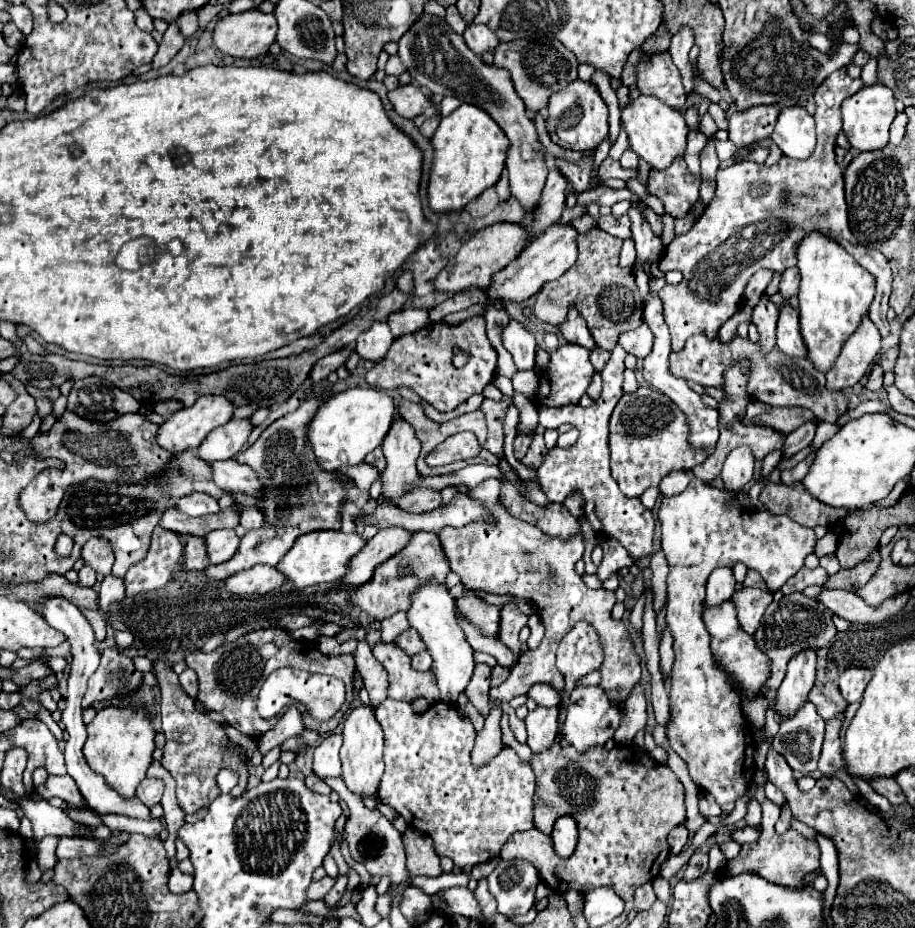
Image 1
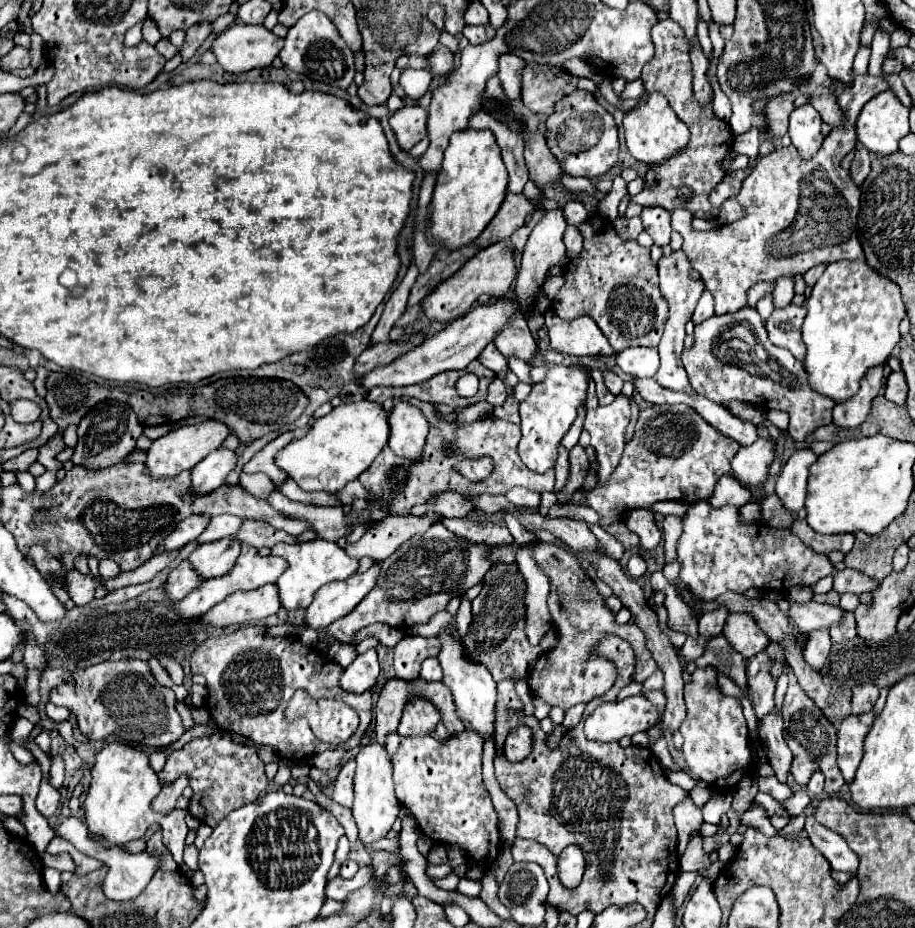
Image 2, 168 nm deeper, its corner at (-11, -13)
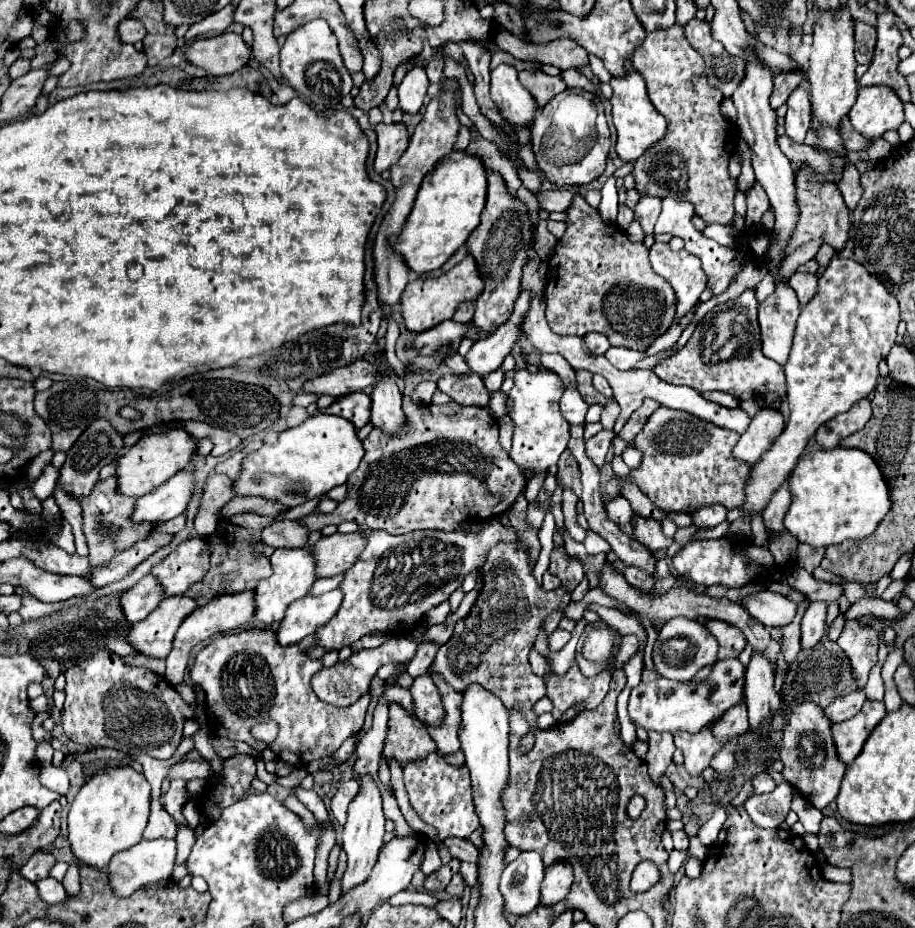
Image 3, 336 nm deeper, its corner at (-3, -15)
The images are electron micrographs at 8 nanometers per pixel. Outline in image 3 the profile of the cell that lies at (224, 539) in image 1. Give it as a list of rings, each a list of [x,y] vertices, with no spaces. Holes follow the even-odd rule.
[[[189,538],[153,566],[151,574],[161,584],[165,596],[179,596],[189,584],[201,580],[205,570],[209,570],[209,544],[201,538]]]

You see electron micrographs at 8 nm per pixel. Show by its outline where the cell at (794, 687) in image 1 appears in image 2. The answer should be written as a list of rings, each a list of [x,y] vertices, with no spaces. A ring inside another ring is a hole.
[[[813,630],[813,632],[809,632],[809,642],[805,646],[803,658],[815,672],[821,672],[821,668],[827,662],[829,650],[831,650],[829,630]]]

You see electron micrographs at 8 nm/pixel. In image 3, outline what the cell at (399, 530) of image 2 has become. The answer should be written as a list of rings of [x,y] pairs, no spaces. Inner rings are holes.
[[[335,532],[333,536],[321,536],[311,546],[315,558],[315,576],[327,578],[347,572],[361,554],[361,548],[365,548],[365,536],[361,536],[361,532]]]

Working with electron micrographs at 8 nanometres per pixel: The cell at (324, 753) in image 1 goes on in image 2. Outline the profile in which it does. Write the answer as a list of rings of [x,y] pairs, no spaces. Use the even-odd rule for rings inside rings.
[[[347,760],[333,782],[333,800],[347,808],[351,808],[353,802],[353,774],[355,774],[355,762]]]

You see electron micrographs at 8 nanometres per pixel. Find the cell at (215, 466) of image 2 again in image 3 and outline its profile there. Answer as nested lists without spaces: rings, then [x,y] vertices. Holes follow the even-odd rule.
[[[189,470],[177,472],[171,480],[167,480],[153,492],[137,498],[131,520],[135,524],[157,524],[183,514],[191,498],[191,486],[193,474]]]

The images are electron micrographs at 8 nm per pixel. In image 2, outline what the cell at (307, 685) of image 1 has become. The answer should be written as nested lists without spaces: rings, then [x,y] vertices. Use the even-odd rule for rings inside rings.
[[[297,690],[285,708],[285,722],[305,716],[313,734],[331,746],[341,746],[357,730],[357,712],[335,698],[311,698],[305,690]]]

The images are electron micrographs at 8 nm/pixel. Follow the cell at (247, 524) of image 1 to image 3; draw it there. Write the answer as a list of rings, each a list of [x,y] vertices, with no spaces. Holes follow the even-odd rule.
[[[279,548],[273,552],[271,556],[271,568],[273,574],[265,580],[261,580],[255,588],[255,622],[261,622],[265,626],[271,626],[273,622],[281,622],[281,616],[285,616],[285,608],[301,598],[307,596],[315,576],[313,576],[313,554],[309,552],[309,548]]]

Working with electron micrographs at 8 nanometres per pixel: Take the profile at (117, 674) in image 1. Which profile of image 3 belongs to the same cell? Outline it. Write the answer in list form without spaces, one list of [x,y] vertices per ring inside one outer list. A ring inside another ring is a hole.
[[[105,650],[95,652],[89,658],[89,662],[83,660],[71,666],[65,672],[65,678],[67,678],[67,686],[65,686],[67,700],[61,712],[61,724],[63,724],[65,734],[73,742],[83,744],[83,746],[115,748],[131,756],[149,754],[151,758],[157,758],[157,760],[169,760],[183,740],[185,720],[195,716],[195,708],[189,706],[163,676],[157,676],[149,668],[125,666],[119,656],[109,654]]]

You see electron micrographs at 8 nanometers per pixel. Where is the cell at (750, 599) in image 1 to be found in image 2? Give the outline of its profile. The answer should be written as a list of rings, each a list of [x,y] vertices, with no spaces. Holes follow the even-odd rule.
[[[745,612],[729,614],[723,634],[731,642],[731,646],[745,658],[759,654],[769,644],[769,636],[763,632],[763,628],[757,626],[755,618]]]

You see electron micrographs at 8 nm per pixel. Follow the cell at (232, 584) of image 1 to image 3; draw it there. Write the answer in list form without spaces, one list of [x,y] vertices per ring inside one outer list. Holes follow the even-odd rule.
[[[253,590],[249,592],[237,592],[237,594],[221,594],[217,598],[213,598],[209,604],[195,608],[189,616],[185,616],[185,620],[181,622],[175,638],[173,638],[173,648],[171,654],[167,656],[167,672],[165,672],[165,680],[169,680],[169,684],[177,686],[187,668],[189,668],[189,654],[191,650],[201,644],[203,640],[211,638],[215,632],[227,632],[227,630],[235,630],[239,626],[243,626],[245,622],[249,622],[253,618]]]

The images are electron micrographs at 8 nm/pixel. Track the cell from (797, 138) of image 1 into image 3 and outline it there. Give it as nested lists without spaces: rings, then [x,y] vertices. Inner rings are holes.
[[[797,86],[787,98],[787,114],[785,114],[785,134],[803,144],[807,130],[811,128],[811,102],[807,86]]]

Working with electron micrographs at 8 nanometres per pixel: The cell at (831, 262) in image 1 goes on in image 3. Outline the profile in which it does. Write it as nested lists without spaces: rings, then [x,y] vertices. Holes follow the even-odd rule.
[[[835,256],[825,274],[819,276],[817,296],[803,306],[797,320],[791,354],[785,364],[791,414],[783,432],[749,470],[743,514],[751,518],[763,514],[771,496],[791,476],[817,428],[873,392],[879,378],[879,362],[889,354],[897,338],[897,324],[899,304],[893,294],[861,264]]]

